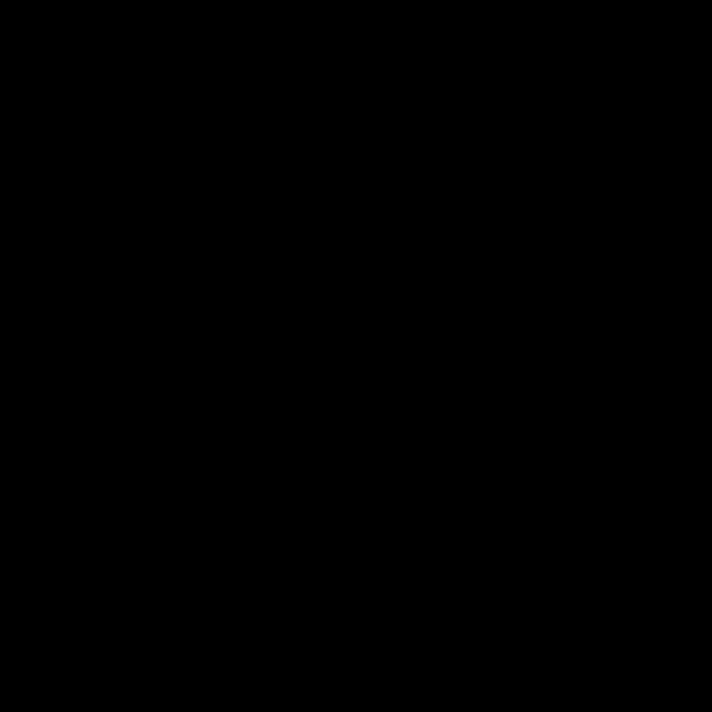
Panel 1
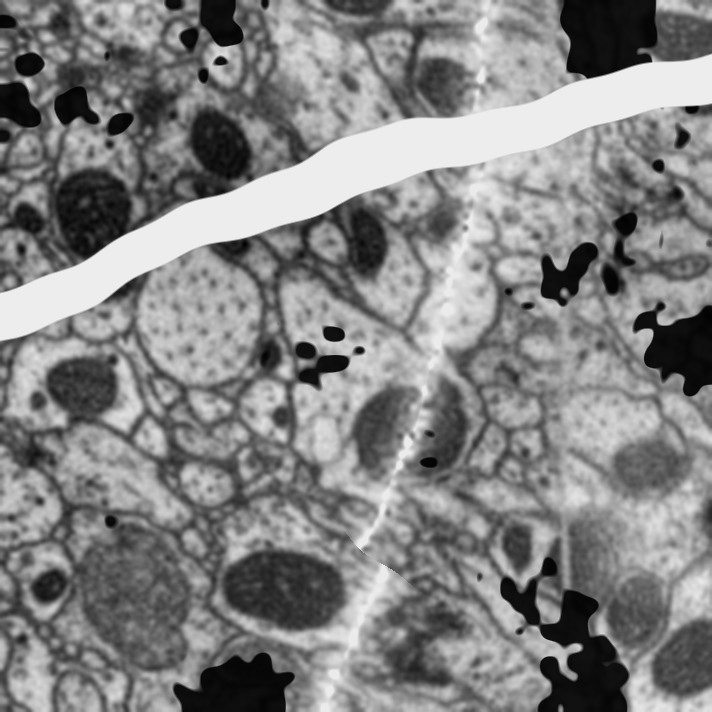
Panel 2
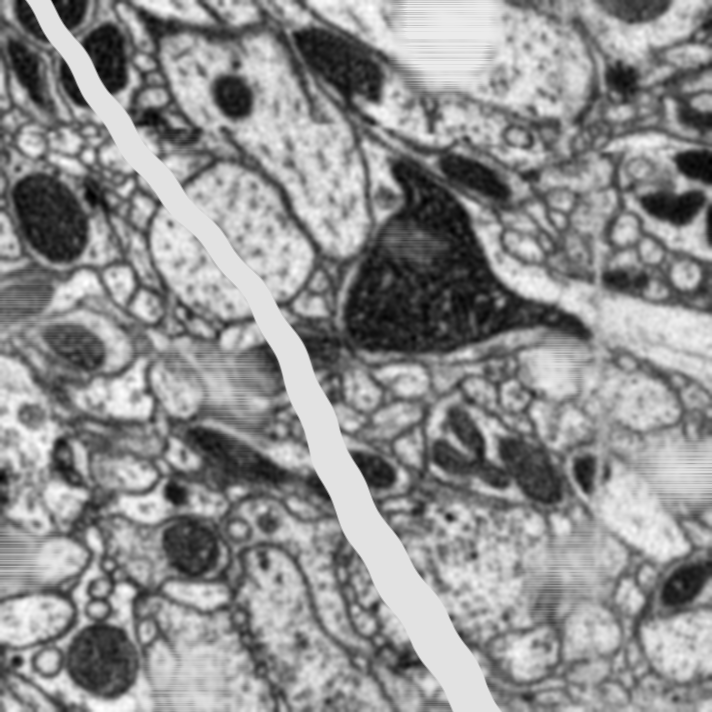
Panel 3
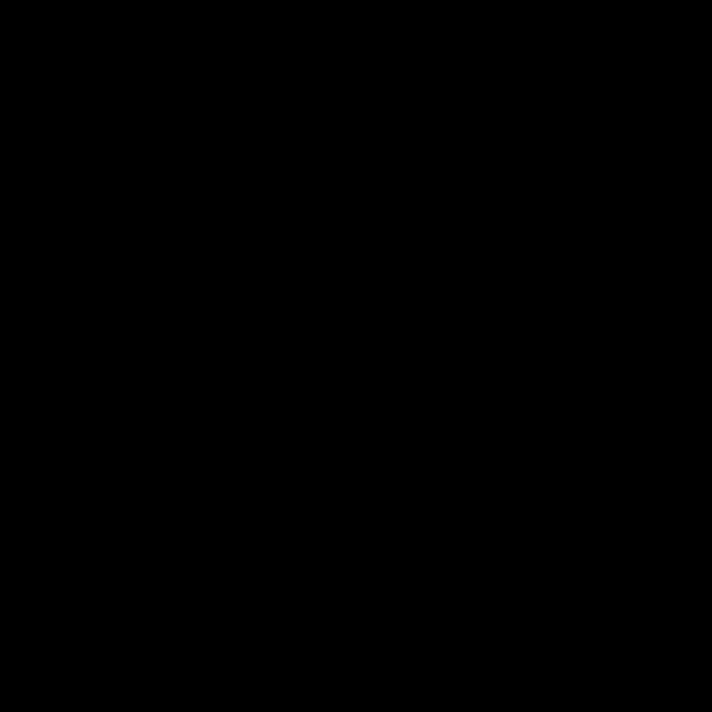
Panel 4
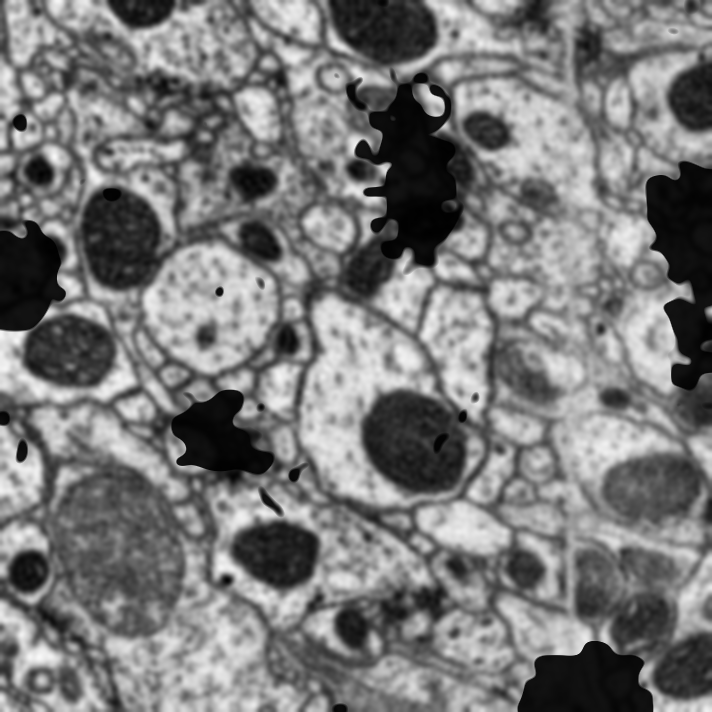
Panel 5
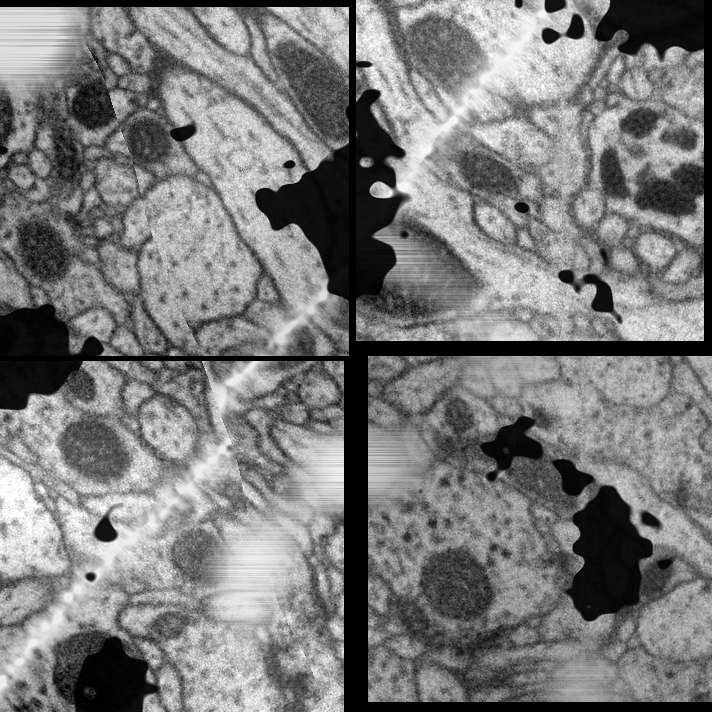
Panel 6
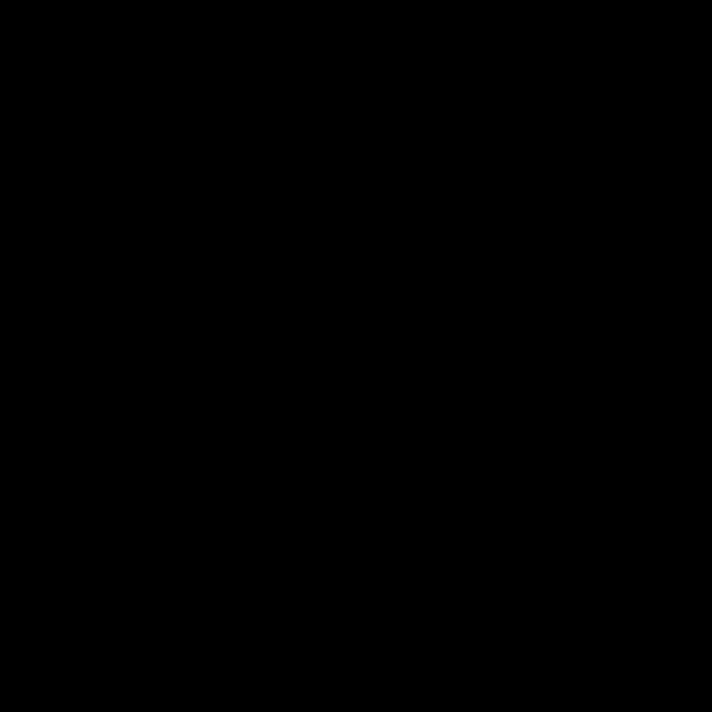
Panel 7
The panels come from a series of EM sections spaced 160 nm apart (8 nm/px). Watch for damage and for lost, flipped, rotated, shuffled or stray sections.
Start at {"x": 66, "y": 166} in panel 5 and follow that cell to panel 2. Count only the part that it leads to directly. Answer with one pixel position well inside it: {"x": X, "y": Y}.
{"x": 28, "y": 150}

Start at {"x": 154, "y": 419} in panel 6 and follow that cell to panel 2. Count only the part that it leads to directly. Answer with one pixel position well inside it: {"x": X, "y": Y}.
{"x": 207, "y": 485}

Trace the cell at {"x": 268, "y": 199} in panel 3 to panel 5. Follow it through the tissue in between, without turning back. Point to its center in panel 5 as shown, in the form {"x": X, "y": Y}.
{"x": 209, "y": 308}

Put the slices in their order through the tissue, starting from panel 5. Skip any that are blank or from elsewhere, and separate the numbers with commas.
5, 2, 6, 3

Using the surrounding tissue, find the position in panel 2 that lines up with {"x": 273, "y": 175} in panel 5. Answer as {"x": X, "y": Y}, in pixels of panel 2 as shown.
{"x": 246, "y": 145}

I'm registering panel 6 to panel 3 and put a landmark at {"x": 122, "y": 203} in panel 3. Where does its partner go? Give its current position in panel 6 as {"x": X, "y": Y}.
{"x": 108, "y": 229}

